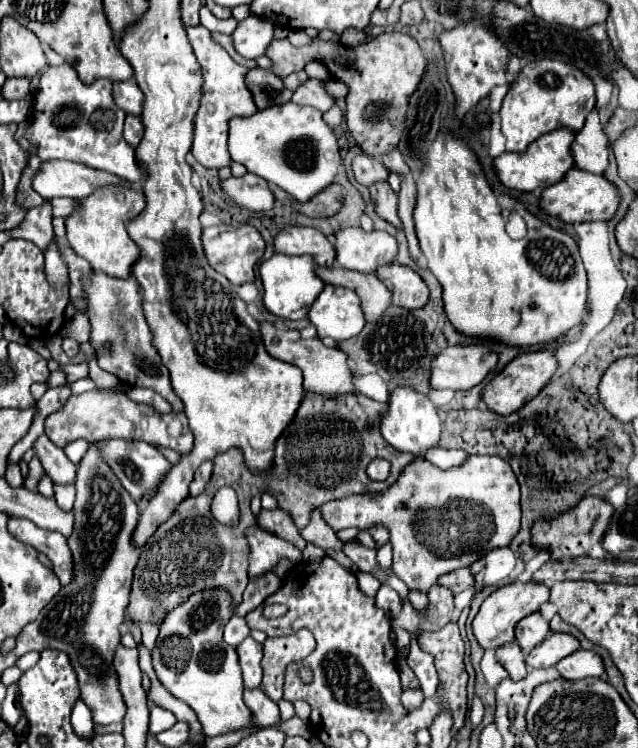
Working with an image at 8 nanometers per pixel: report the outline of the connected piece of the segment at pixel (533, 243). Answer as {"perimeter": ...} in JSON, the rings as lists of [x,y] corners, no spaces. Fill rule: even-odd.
{"perimeter":[[[438,133],[428,147],[426,163],[416,177],[414,227],[426,257],[426,267],[444,287],[446,315],[460,333],[496,339],[506,345],[540,345],[580,325],[588,279],[576,241],[532,215],[518,199],[494,195],[476,153],[464,139],[452,133]],[[514,211],[524,217],[528,225],[526,237],[518,241],[510,239],[504,229]]]}

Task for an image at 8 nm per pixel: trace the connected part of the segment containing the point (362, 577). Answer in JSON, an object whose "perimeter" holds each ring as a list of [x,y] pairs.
{"perimeter":[[[358,571],[358,573],[356,573],[356,577],[358,577],[360,591],[362,591],[364,595],[368,595],[368,597],[376,597],[376,593],[378,593],[378,589],[380,589],[378,579],[376,579],[376,577],[372,577],[370,573],[362,573],[362,571]]]}

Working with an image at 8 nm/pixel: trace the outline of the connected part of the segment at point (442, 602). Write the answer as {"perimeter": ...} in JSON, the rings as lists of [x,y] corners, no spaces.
{"perimeter":[[[432,587],[428,591],[428,607],[424,611],[416,611],[407,598],[402,599],[401,611],[393,617],[393,624],[406,629],[418,642],[423,631],[436,631],[442,629],[454,609],[454,595],[446,587]]]}

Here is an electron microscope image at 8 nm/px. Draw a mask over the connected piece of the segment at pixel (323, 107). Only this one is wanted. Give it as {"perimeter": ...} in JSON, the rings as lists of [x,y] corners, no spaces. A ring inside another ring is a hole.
{"perimeter":[[[308,79],[306,83],[302,83],[294,91],[290,101],[296,105],[310,105],[310,107],[316,107],[320,111],[328,111],[334,105],[334,99],[324,91],[320,79]]]}

